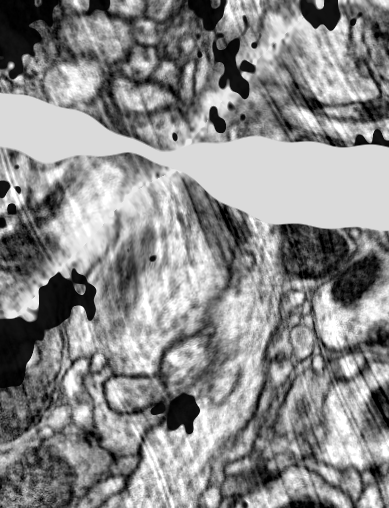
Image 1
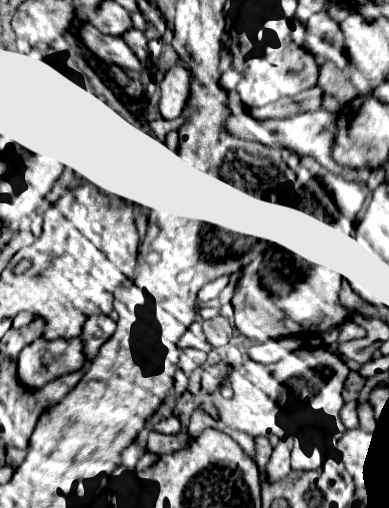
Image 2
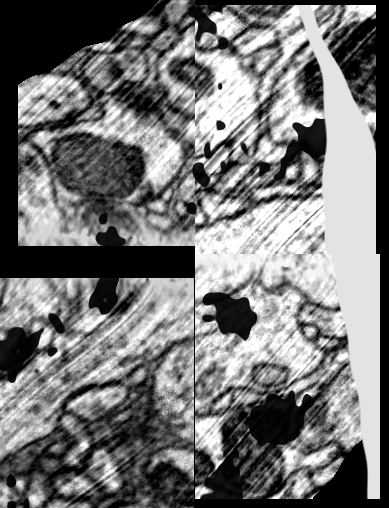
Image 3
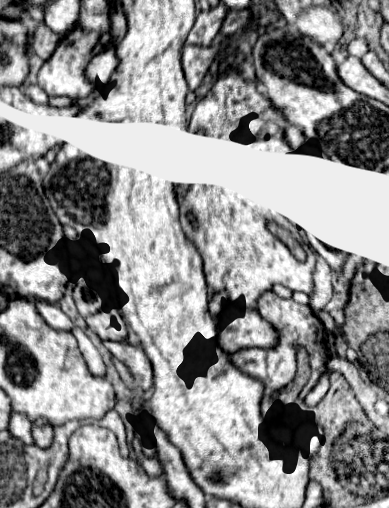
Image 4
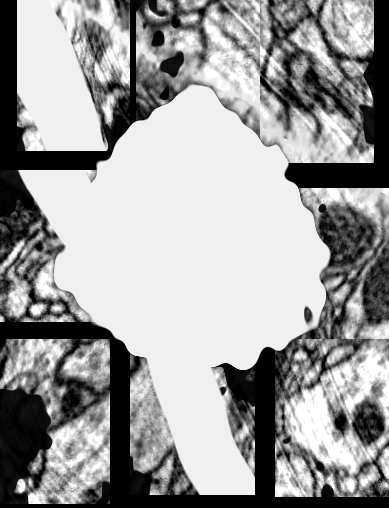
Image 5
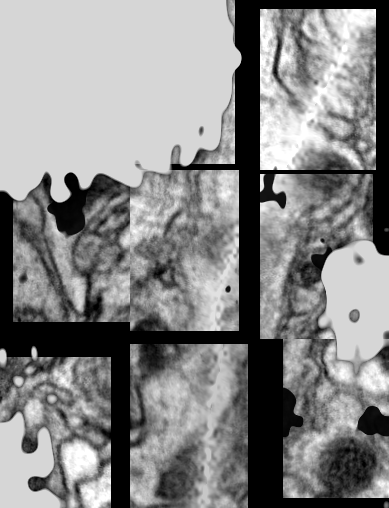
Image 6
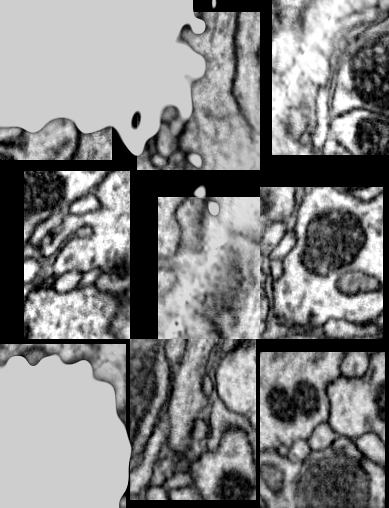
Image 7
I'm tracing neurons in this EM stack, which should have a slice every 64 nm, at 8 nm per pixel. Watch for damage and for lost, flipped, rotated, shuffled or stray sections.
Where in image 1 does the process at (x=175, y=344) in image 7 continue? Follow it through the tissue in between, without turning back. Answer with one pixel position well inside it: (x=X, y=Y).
(x=280, y=369)

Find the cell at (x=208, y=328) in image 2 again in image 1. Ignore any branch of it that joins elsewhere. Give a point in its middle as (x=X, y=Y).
(x=302, y=341)

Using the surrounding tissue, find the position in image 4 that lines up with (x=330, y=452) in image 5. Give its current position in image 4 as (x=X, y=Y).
(x=58, y=408)

